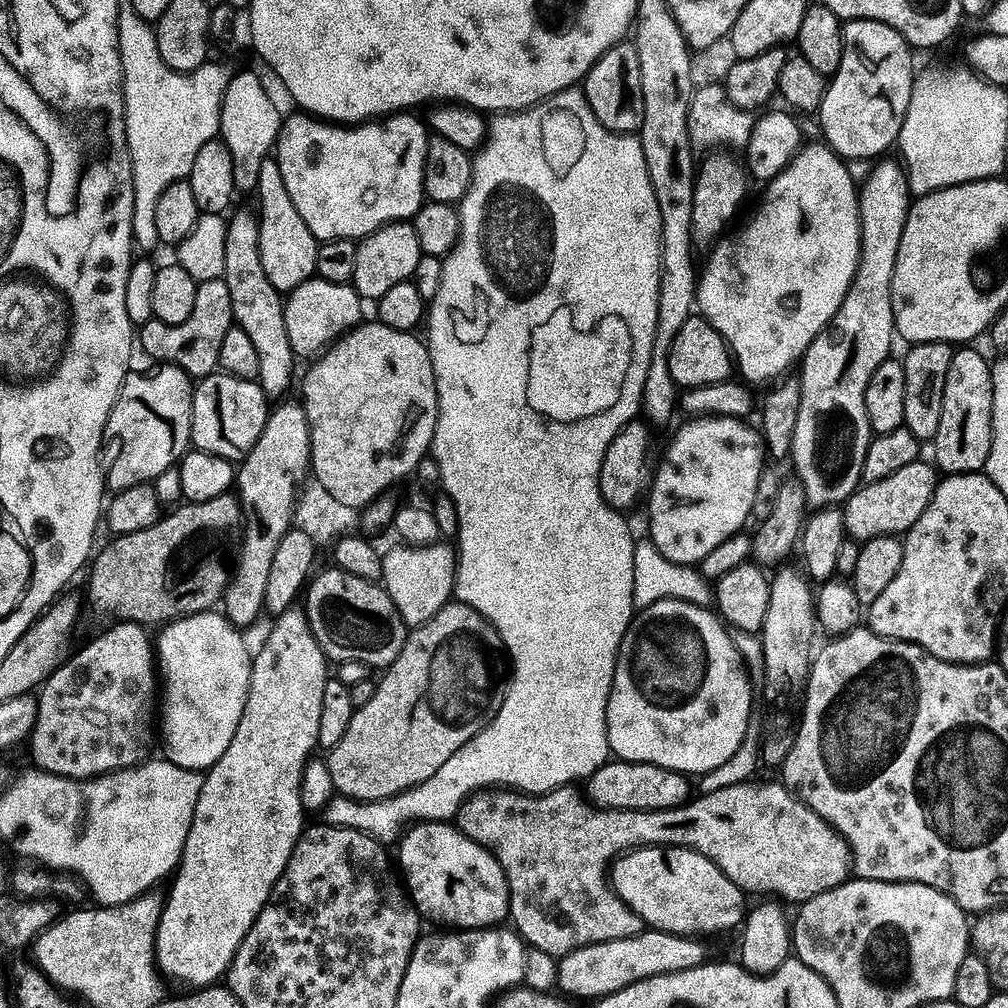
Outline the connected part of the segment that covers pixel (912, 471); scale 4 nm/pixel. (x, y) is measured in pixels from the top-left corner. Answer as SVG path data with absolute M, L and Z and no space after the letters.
M917 462L902 466L882 482L865 483L843 505L844 530L851 539L867 542L884 537L903 537L926 514L936 493L938 472L931 463Z

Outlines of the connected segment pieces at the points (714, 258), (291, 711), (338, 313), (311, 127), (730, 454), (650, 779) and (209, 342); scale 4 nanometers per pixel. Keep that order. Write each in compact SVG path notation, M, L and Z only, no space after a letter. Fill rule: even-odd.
M806 146L792 160L790 167L782 172L778 178L769 181L764 200L757 210L754 218L750 219L743 228L738 242L728 238L721 239L709 253L710 258L697 283L697 309L705 320L712 326L727 342L729 349L733 353L737 371L749 385L766 384L777 381L786 376L802 360L805 353L816 337L820 335L830 325L834 316L839 312L847 292L852 286L852 282L857 274L862 248L861 224L860 224L860 200L858 186L851 176L845 163L836 159L835 153L822 146Z
M303 609L286 611L274 624L260 654L258 652L253 659L251 689L234 741L205 775L194 822L186 838L184 856L171 881L172 889L164 900L164 911L160 913L160 925L156 931L157 965L169 981L177 980L188 990L211 988L227 977L242 942L272 899L276 883L284 877L290 858L294 850L301 847L306 831L306 816L300 811L303 809L301 788L304 769L314 754L314 748L319 747L330 662L318 646ZM288 804L293 804L298 811L293 814L292 821L280 813L287 810Z
M311 278L287 293L284 302L286 314L286 334L290 334L290 346L301 361L315 361L324 355L341 336L353 332L365 323L365 301L361 300L351 283L334 282Z
M295 114L288 116L283 121L283 128L280 138L276 141L274 149L274 159L280 164L282 179L286 184L290 194L290 199L294 204L298 214L301 215L302 222L316 237L317 241L327 242L336 240L351 240L359 242L366 236L372 236L379 228L385 224L398 224L411 221L420 213L421 208L426 203L424 193L424 171L427 166L427 150L430 139L430 128L427 123L419 120L416 114L397 114L381 119L379 122L369 122L367 124L357 124L355 126L337 126L331 122L315 119L307 114Z
M697 417L687 421L687 430L680 431L668 448L664 465L654 474L648 494L649 535L654 546L670 562L699 566L703 560L727 540L745 531L756 495L760 492L760 479L764 476L766 445L759 431L748 428L743 420L718 419L716 417Z
M617 759L599 768L586 781L586 796L595 807L609 812L665 812L682 808L693 799L693 781L682 772L667 772L653 764L629 764Z
M224 279L211 280L198 287L198 298L194 302L194 314L182 326L166 326L155 318L139 329L138 344L152 360L161 365L181 368L187 376L203 378L211 376L220 368L222 342L234 326L230 306L230 286Z

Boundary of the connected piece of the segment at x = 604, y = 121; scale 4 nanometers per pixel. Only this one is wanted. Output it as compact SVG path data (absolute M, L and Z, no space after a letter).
M621 42L600 59L582 81L582 91L594 110L598 122L610 132L636 134L644 125L644 95L642 94L642 66L631 43Z

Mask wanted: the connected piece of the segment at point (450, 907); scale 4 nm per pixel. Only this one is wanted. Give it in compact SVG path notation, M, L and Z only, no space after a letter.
M448 822L417 823L405 831L399 841L399 848L398 868L403 883L415 911L425 921L449 924L447 927L452 930L471 930L495 928L509 919L512 895L506 874L502 871L495 872L491 852L482 845L475 844L459 827Z

